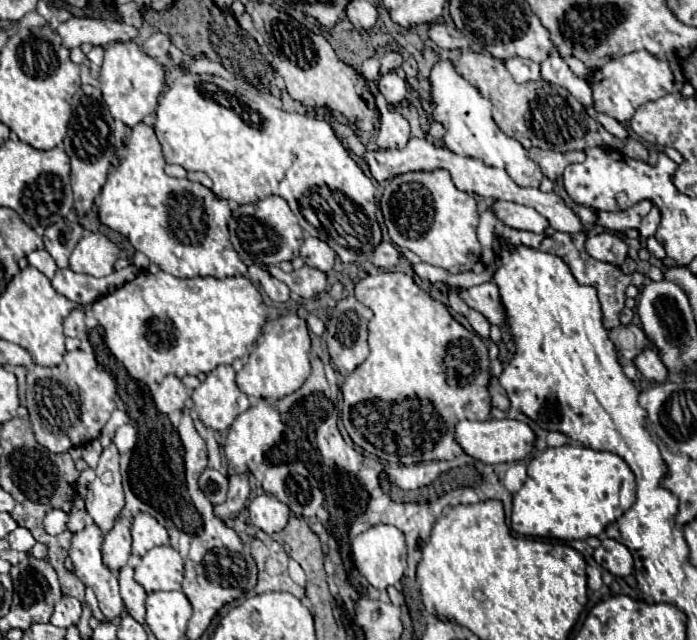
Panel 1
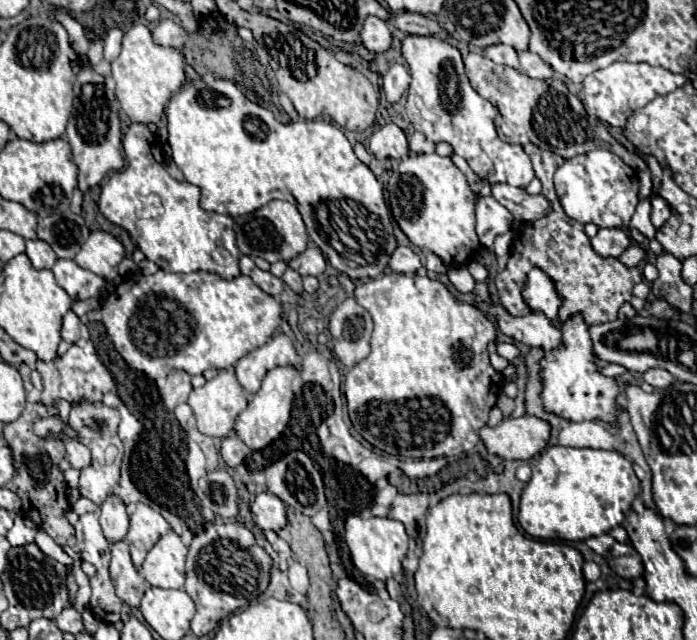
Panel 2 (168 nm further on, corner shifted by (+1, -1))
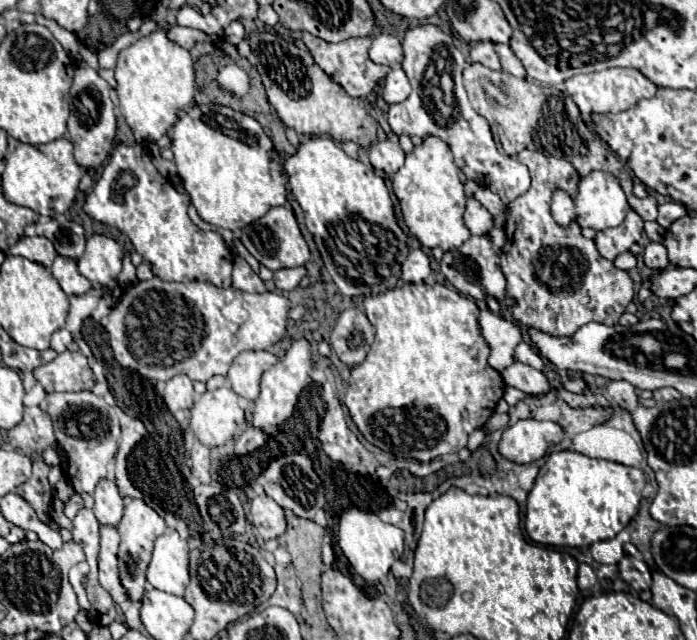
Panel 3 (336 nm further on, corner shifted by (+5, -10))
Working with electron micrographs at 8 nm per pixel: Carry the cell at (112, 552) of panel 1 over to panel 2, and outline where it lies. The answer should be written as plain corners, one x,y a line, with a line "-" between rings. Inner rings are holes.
115,495
107,497
107,501
101,505
99,521
103,527
103,535
109,543
125,541
125,535
129,531
129,515
121,499
117,499

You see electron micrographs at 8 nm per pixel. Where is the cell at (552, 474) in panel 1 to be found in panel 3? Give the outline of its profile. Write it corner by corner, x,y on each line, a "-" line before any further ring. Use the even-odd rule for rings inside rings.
573,450
553,452
529,492
525,530
531,540
559,548
615,538
637,514
643,486
645,474
639,468
595,460

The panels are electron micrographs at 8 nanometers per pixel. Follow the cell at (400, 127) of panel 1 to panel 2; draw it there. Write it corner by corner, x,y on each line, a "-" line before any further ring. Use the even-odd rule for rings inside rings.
387,123
371,135
369,151
377,159
401,159
409,153
407,137
401,127
397,127
395,123

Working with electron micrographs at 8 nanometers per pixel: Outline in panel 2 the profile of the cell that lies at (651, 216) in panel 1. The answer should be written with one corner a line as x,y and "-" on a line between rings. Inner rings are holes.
653,197
651,199
651,223
655,225
655,229
659,229
671,215
671,209
667,205
667,201
663,197

